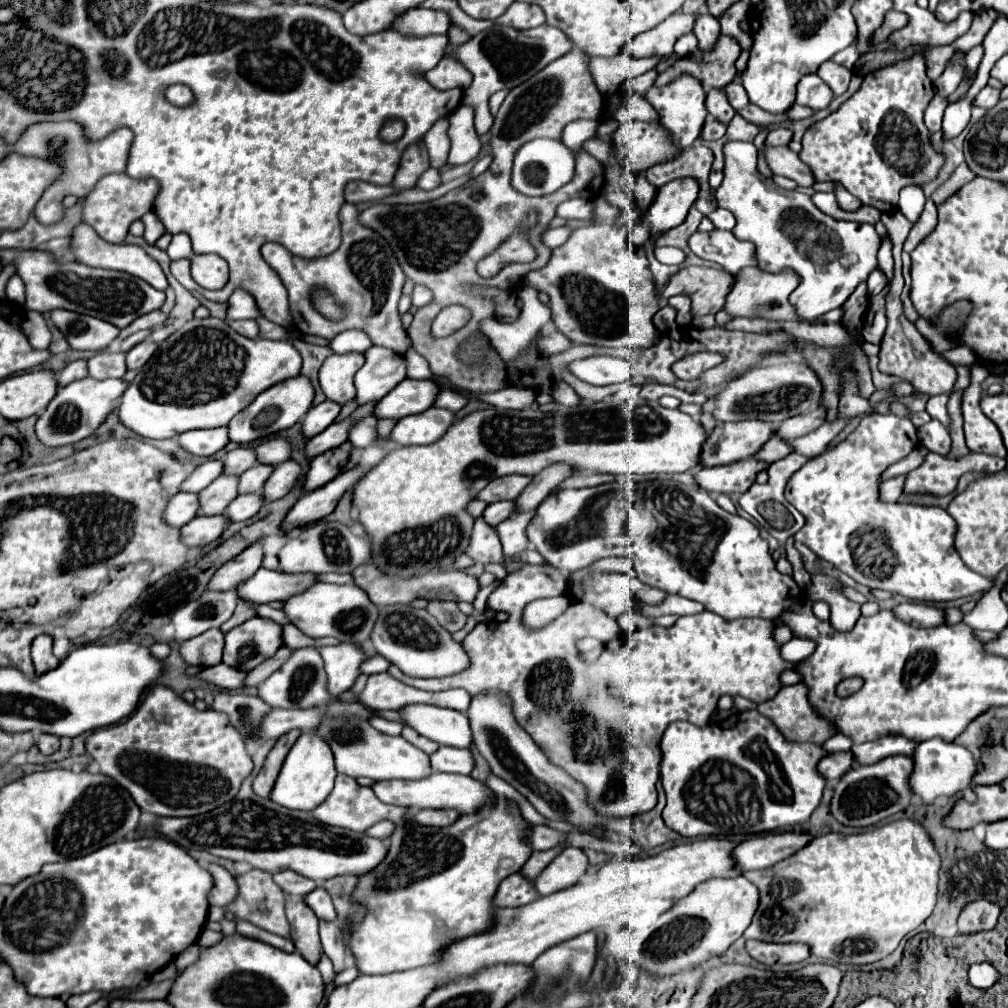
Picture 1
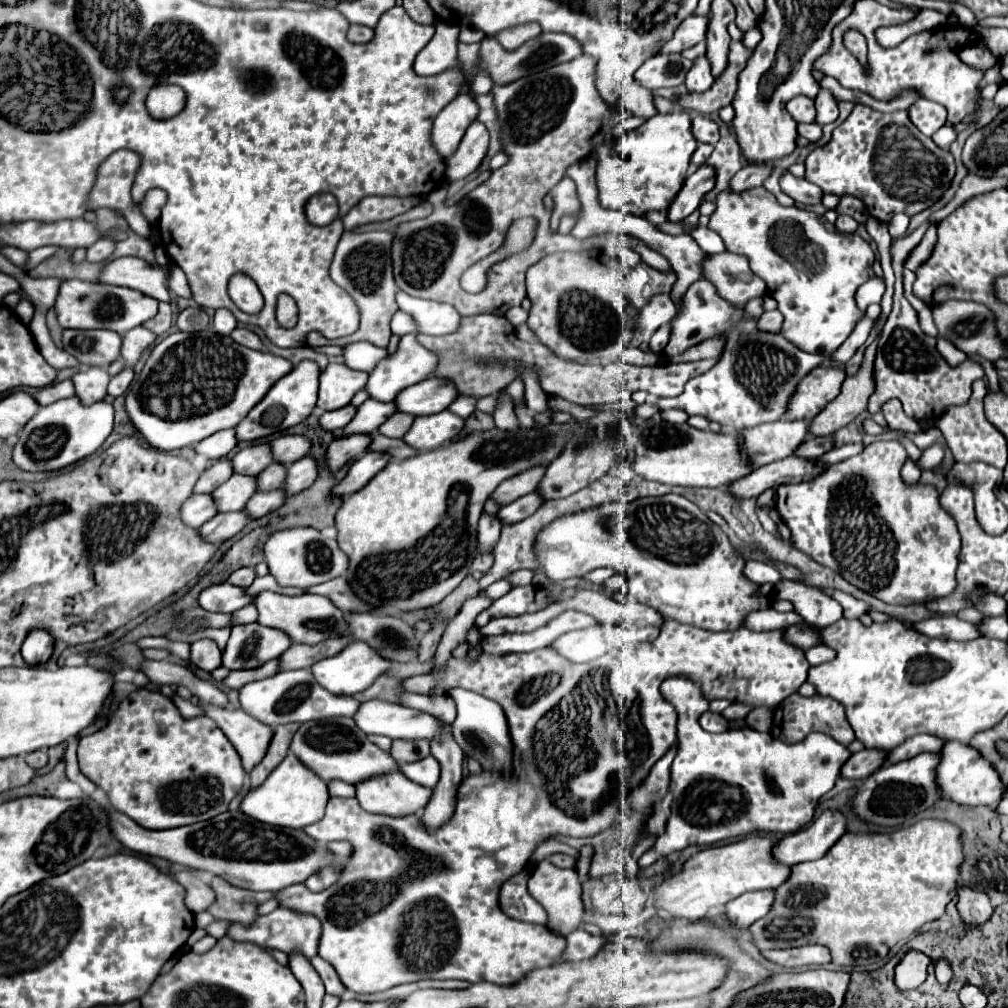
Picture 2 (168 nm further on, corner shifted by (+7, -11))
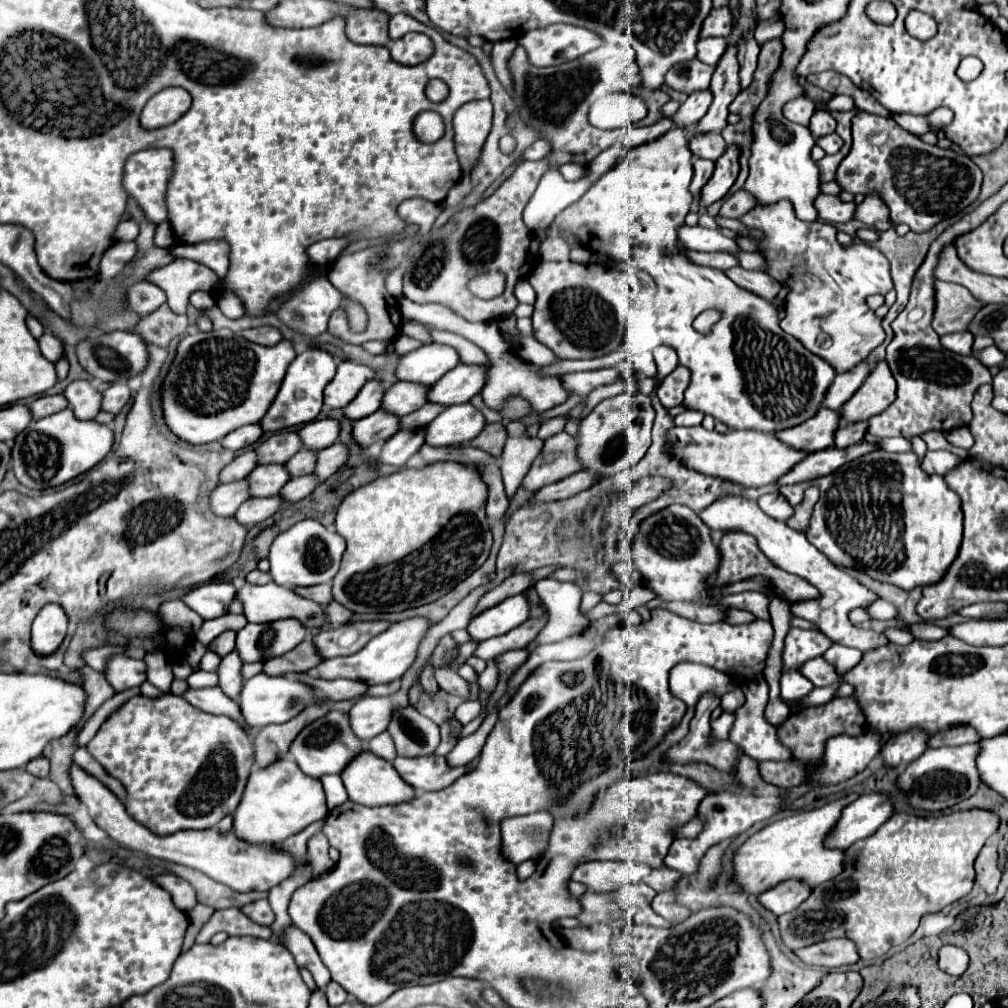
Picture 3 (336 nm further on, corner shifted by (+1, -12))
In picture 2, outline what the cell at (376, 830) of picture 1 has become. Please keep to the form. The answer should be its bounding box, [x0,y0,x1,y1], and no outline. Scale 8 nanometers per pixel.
[327,842,353,857]

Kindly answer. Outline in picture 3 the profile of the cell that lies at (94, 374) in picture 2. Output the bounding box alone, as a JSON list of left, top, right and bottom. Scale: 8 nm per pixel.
[64,380,102,420]

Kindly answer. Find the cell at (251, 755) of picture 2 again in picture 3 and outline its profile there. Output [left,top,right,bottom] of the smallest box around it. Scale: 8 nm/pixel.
[182,686,244,724]

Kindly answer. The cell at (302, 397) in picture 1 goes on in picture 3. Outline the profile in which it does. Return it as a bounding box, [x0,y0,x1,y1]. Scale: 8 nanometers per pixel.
[260,348,336,432]

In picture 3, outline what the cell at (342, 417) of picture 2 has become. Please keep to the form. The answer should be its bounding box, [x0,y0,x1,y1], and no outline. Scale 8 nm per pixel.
[344,378,386,420]

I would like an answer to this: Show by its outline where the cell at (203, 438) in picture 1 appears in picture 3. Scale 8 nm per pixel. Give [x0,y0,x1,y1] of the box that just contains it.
[222,424,264,450]

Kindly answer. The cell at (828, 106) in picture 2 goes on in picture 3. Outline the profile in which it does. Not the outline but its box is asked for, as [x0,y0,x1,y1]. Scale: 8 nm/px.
[808,110,836,138]

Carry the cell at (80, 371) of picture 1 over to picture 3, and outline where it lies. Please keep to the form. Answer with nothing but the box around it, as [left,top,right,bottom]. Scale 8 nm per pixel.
[30,394,66,420]

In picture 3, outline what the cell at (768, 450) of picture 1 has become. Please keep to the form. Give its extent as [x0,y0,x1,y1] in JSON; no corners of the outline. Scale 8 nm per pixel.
[836,422,868,448]

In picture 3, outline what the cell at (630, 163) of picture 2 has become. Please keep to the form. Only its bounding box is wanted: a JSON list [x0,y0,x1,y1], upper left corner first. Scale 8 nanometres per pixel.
[538,128,834,432]

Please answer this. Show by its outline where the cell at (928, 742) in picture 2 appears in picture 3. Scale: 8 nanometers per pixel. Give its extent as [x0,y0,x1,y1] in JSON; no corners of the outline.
[930,726,982,748]

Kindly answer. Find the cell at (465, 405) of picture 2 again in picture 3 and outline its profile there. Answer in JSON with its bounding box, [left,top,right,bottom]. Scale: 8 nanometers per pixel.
[400,296,568,414]

